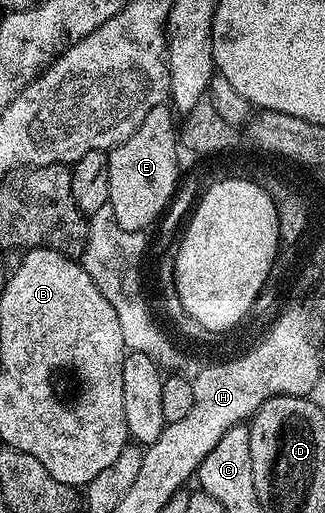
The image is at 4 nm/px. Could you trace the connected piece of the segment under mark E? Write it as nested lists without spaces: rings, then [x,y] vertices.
[[[169,105],[153,106],[140,120],[132,136],[113,147],[108,154],[109,206],[120,224],[120,228],[131,232],[146,232],[150,225],[163,217],[164,211],[175,195],[180,182],[178,174],[178,150],[180,136],[176,131],[176,120],[170,116]]]

